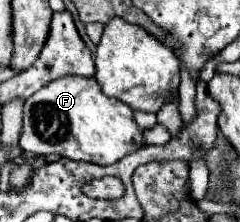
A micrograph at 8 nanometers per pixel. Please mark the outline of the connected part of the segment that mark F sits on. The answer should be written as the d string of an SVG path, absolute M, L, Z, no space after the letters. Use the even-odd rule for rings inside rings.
M62 77L36 91L24 103L24 129L20 135L20 147L34 155L56 153L72 161L90 161L96 165L112 165L122 157L142 149L144 129L134 121L134 111L106 97L96 79L86 77Z

